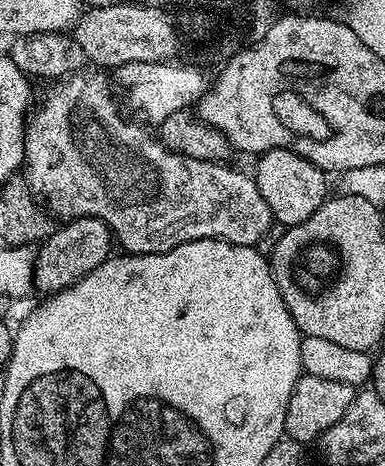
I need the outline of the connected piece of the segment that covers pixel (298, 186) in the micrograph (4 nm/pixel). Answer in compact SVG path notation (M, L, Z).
M276 148L260 153L256 160L255 179L259 186L259 194L263 194L263 202L271 206L271 214L278 225L292 226L299 222L307 222L307 218L311 218L311 214L315 214L315 210L319 210L319 206L325 203L326 173L307 162L307 158L286 148Z

